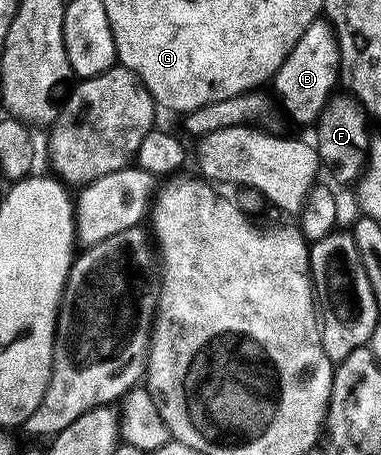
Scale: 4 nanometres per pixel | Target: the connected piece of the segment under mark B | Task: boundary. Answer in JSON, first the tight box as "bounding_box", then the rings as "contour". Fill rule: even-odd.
{"bounding_box":[274,17,341,124],"contour":[[[319,17],[313,20],[310,28],[306,28],[306,32],[302,32],[298,44],[294,44],[290,56],[286,56],[282,68],[276,73],[274,84],[282,90],[285,104],[294,113],[301,114],[308,124],[312,124],[337,89],[336,77],[341,77],[341,74],[336,28],[331,22]]]}

